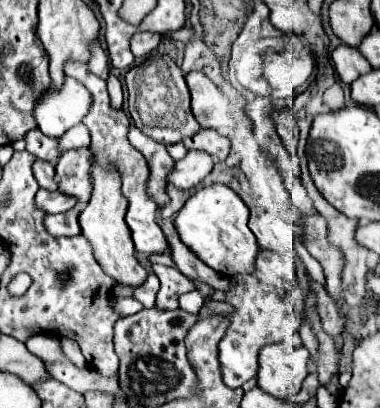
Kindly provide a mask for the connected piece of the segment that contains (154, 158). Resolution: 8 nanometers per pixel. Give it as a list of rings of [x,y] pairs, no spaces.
[[[137,126],[129,128],[129,142],[141,150],[143,154],[147,154],[145,158],[151,164],[151,178],[149,178],[149,190],[153,200],[157,202],[157,206],[161,208],[169,198],[165,194],[165,176],[171,170],[171,166],[175,164],[175,160],[169,156],[167,148],[151,138],[147,138]]]

